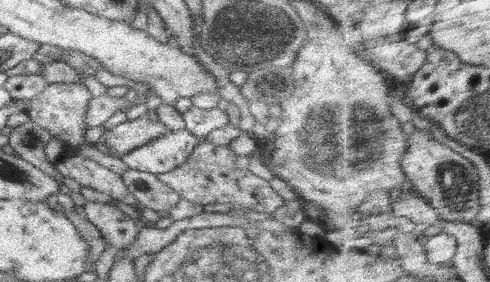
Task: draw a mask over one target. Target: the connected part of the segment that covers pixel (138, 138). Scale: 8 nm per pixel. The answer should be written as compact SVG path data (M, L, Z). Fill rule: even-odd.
M145 116L136 120L126 120L111 129L106 129L104 137L107 151L110 151L114 157L120 158L132 149L141 147L169 132L170 129L161 121L158 119L151 121Z

